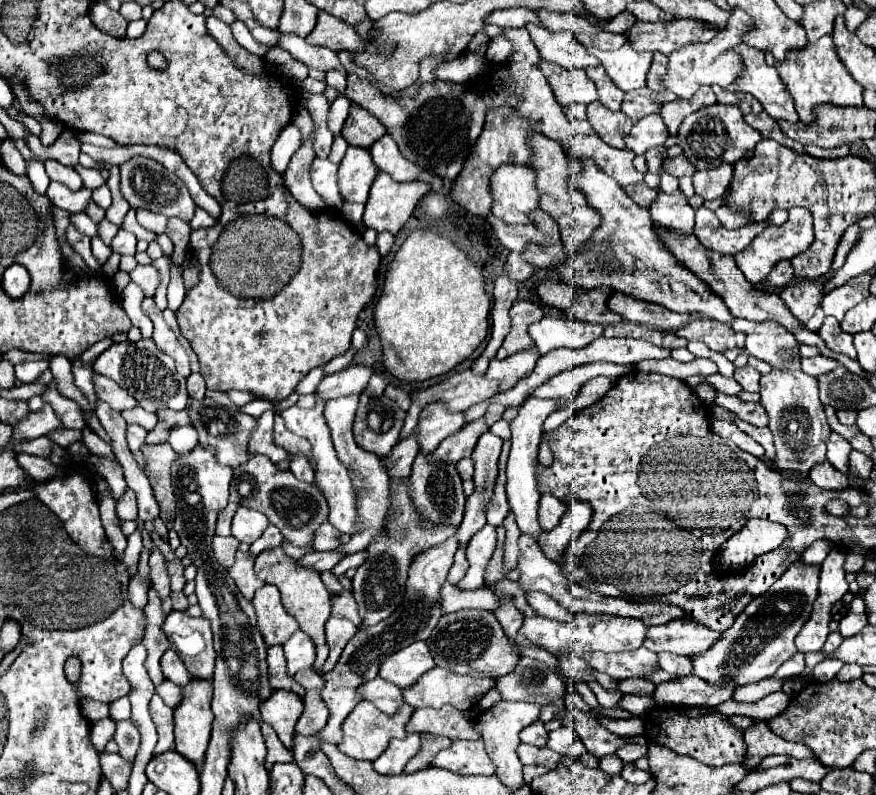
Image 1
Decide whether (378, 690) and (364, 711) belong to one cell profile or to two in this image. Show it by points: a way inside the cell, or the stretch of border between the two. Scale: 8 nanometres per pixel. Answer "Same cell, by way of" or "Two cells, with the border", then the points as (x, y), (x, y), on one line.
Two cells, with the border (364, 699), (372, 702), (381, 712), (389, 716), (394, 716), (401, 709), (401, 706), (404, 706), (406, 703)

